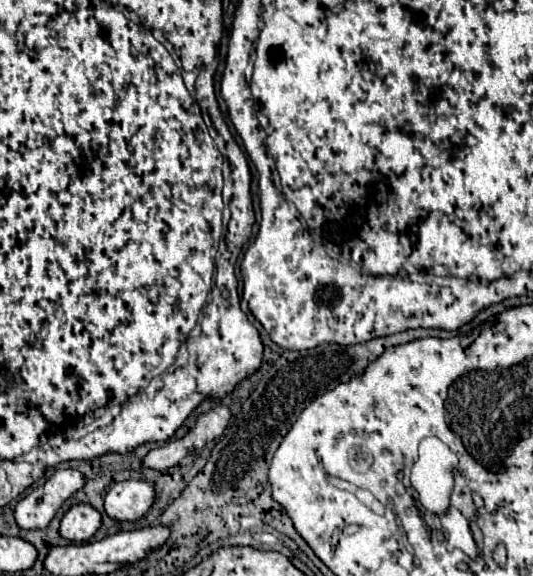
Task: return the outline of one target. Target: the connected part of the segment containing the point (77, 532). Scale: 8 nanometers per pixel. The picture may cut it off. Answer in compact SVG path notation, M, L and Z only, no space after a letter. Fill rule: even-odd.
M77 503L63 515L59 533L69 541L83 543L89 541L99 527L101 527L99 511L95 511L91 505Z

